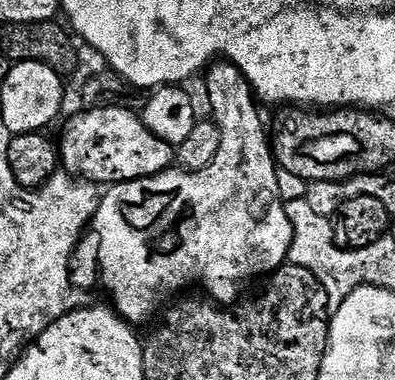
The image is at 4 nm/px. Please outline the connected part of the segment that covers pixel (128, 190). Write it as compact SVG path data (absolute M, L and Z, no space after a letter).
M226 59L216 60L206 70L205 78L209 87L210 102L213 103L213 120L221 133L221 147L217 150L216 158L203 170L187 172L183 168L172 167L152 177L142 177L136 181L123 181L120 185L110 186L102 194L99 209L93 218L93 230L95 229L96 235L99 236L99 273L103 276L103 285L107 288L108 295L111 296L112 302L110 301L110 304L115 312L132 327L140 327L139 325L145 324L155 312L158 314L172 298L179 295L174 295L174 293L179 293L182 289L189 288L190 285L204 285L207 288L206 296L210 300L224 307L230 306L240 300L239 284L242 281L251 281L254 277L259 277L258 279L266 278L274 273L276 269L281 269L288 264L291 256L293 227L289 223L286 204L278 193L275 155L271 152L268 130L266 128L263 130L263 117L259 114L260 102L257 100L255 92L252 91L251 84L243 78L243 73L232 61Z

